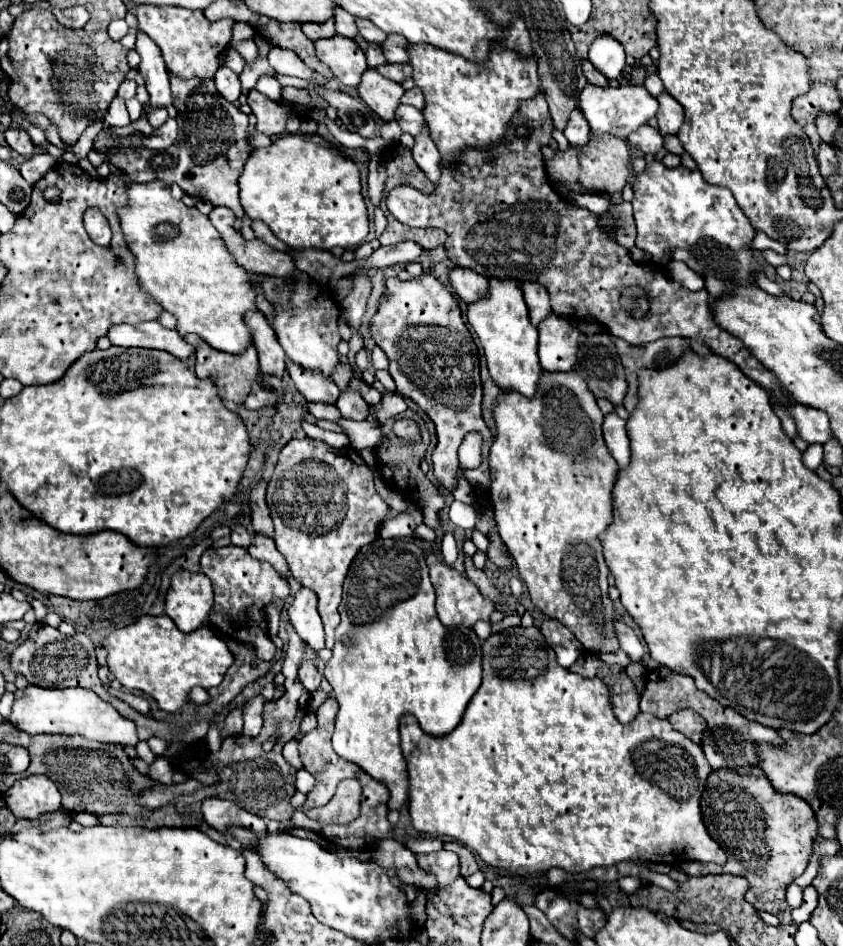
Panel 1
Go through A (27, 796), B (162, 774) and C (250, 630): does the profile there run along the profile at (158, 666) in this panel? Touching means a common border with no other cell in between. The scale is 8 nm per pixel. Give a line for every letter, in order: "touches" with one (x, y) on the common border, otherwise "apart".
A: apart
B: apart
C: touches (216, 632)

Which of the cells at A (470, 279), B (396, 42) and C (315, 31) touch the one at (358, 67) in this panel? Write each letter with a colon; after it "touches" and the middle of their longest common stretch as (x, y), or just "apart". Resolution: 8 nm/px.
A: apart
B: apart
C: touches (324, 38)

